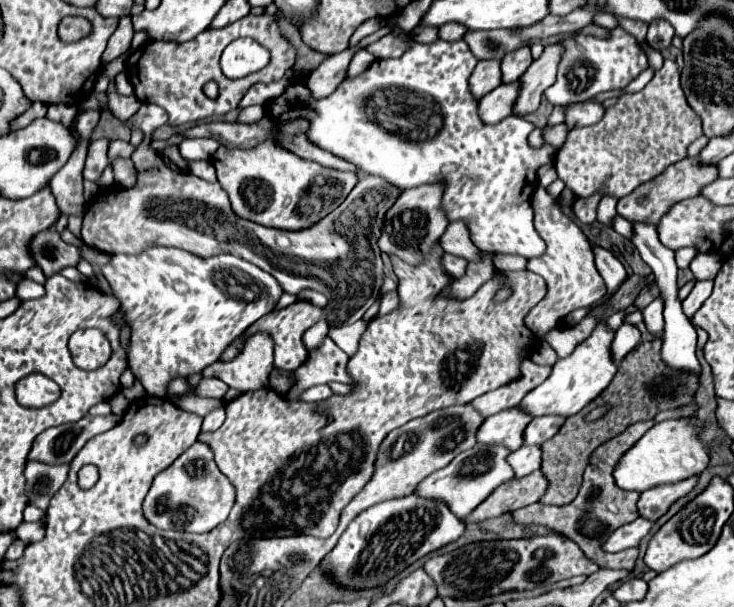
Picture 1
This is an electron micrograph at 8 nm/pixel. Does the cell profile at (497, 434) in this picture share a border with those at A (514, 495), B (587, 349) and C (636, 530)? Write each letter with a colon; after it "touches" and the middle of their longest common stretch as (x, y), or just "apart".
A: apart
B: touches (525, 412)
C: apart

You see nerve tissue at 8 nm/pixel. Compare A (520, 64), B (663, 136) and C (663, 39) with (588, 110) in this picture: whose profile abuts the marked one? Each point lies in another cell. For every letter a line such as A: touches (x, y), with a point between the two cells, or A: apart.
A: apart
B: touches (591, 124)
C: apart

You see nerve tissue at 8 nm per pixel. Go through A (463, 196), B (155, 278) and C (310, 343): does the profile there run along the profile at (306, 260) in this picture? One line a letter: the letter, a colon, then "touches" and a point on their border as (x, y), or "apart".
A: touches (383, 179)
B: touches (208, 256)
C: touches (326, 320)

